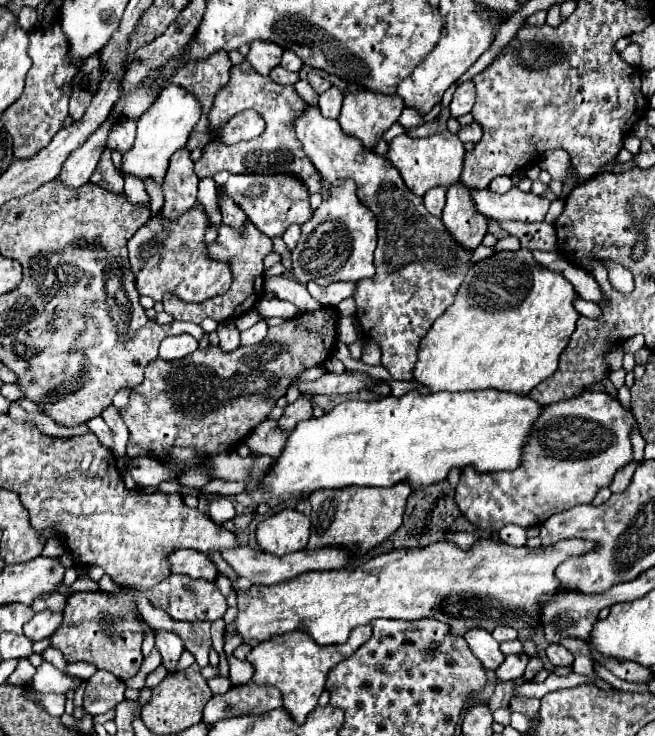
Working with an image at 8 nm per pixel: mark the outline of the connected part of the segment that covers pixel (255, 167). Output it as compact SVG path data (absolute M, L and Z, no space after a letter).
M248 62L234 66L230 70L228 84L216 94L210 124L222 126L226 120L236 116L238 112L252 108L266 120L266 130L248 142L240 142L234 146L226 146L218 140L212 140L206 148L202 158L196 162L196 176L198 178L210 178L216 172L228 170L230 174L294 174L298 180L302 180L310 194L320 190L320 172L314 168L314 164L308 160L300 140L294 132L294 120L308 108L308 104L296 94L292 86L280 86L272 82L268 76L260 76Z

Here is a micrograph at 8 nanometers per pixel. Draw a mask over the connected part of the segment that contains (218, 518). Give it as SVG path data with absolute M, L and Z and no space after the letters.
M216 498L210 502L206 514L216 522L216 524L224 524L228 520L232 520L236 516L234 512L234 504L230 498Z

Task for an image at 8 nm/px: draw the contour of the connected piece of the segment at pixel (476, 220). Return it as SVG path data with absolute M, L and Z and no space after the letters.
M454 184L448 188L442 222L452 238L466 250L478 248L484 234L488 232L488 218L480 216L480 212L474 210L470 190L462 184Z

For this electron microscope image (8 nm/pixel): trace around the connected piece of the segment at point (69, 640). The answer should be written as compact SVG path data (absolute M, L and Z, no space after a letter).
M124 588L122 594L72 594L66 600L64 624L52 636L52 646L58 648L66 662L88 662L104 668L120 680L132 678L142 664L140 644L144 640L142 628L134 616L136 590Z

